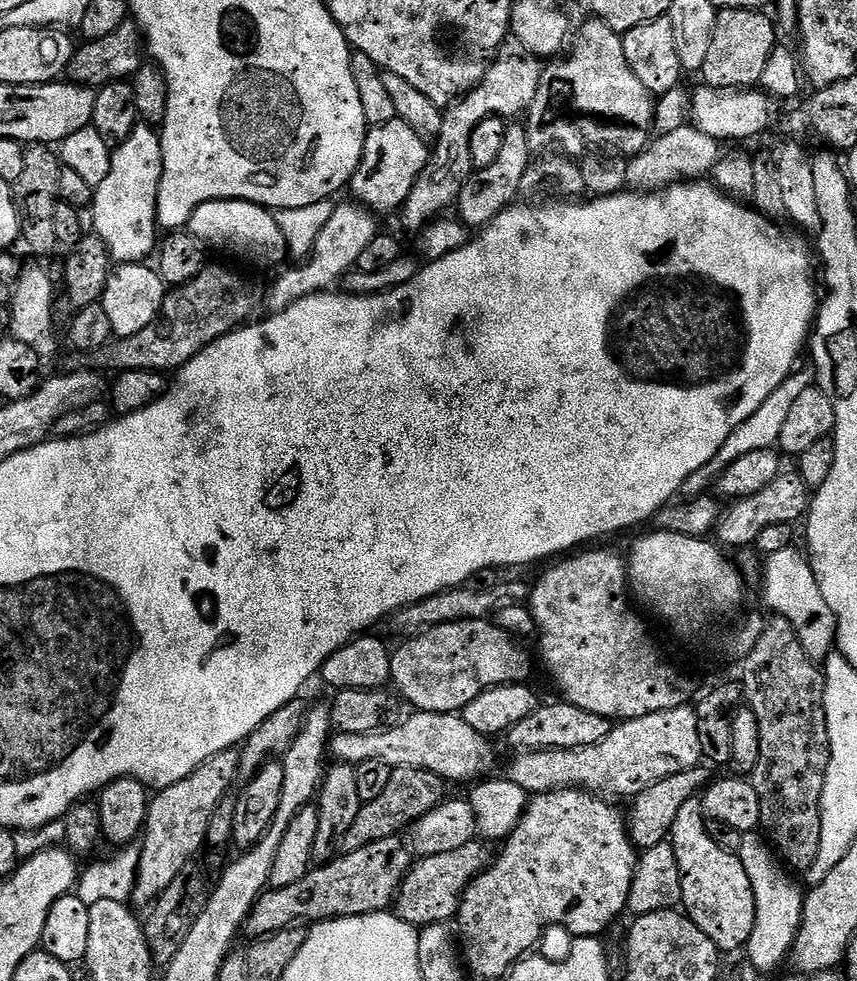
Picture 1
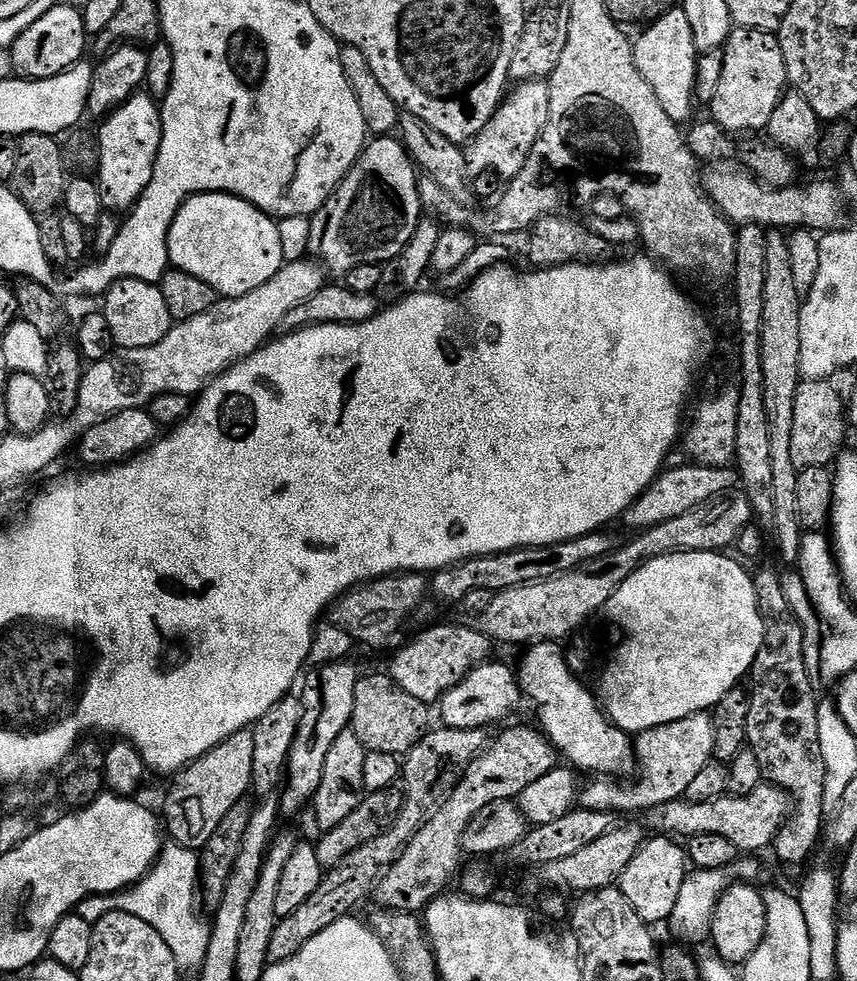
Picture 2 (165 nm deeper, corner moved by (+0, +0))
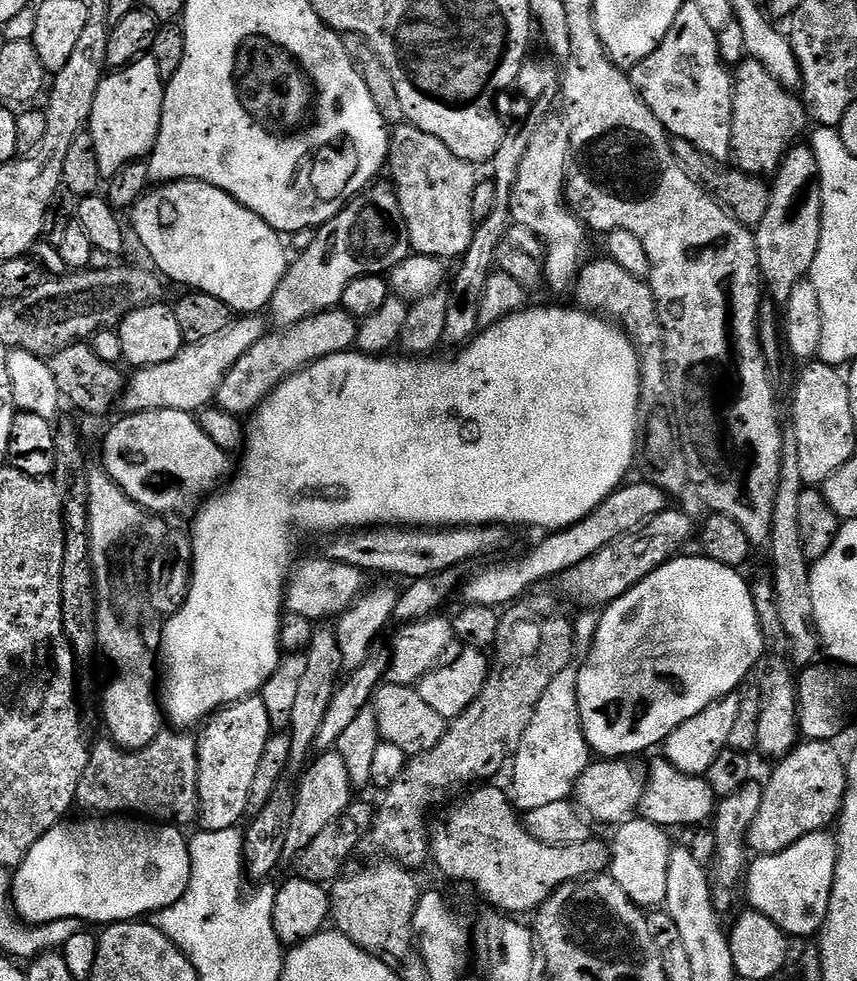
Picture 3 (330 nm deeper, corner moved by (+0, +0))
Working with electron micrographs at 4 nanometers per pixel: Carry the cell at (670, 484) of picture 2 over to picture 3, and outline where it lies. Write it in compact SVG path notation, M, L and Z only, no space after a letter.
M647 482L632 483L625 483L609 494L596 509L586 514L586 518L574 522L568 528L549 531L545 535L548 537L541 544L534 545L525 556L520 556L509 564L496 564L493 568L478 573L468 585L463 585L465 601L469 605L480 605L495 610L507 606L532 590L527 588L532 588L551 576L552 579L559 578L566 570L578 566L578 562L586 562L586 558L598 554L598 550L614 542L619 536L630 534L635 528L662 514L669 507L669 497L662 490L658 490L658 486Z

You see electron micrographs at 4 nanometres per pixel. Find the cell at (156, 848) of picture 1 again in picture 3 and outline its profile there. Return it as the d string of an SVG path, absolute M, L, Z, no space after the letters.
M257 694L226 704L207 717L200 730L196 740L199 827L206 832L236 828L239 820L245 819L250 785L254 774L258 774L258 761L273 731L270 716L266 714L266 702Z

